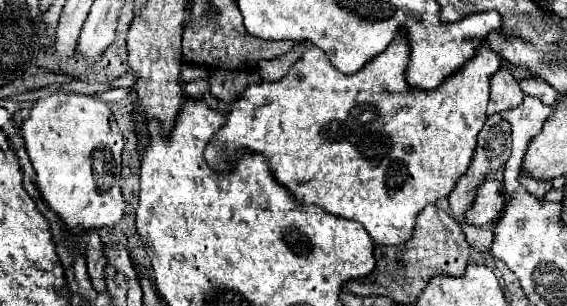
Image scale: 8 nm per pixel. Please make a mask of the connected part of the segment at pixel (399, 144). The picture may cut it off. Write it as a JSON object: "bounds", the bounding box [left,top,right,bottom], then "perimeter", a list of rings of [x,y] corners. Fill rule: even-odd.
{"bounds":[204,34,502,246],"perimeter":[[[398,34],[388,48],[378,54],[376,58],[372,58],[370,62],[366,62],[366,66],[362,70],[358,70],[356,74],[342,74],[340,70],[336,70],[328,56],[316,48],[314,44],[310,44],[304,52],[304,56],[288,70],[288,74],[276,82],[262,82],[262,84],[252,84],[252,88],[248,88],[248,92],[244,92],[244,96],[240,96],[240,100],[236,104],[230,106],[228,112],[228,120],[222,126],[222,130],[214,136],[212,144],[206,148],[204,156],[208,160],[208,164],[216,170],[224,170],[228,168],[228,162],[232,160],[232,152],[236,148],[248,148],[254,152],[264,154],[270,160],[270,168],[274,168],[274,176],[280,184],[284,184],[302,204],[318,204],[322,208],[326,208],[330,214],[348,218],[348,220],[356,220],[360,222],[370,238],[376,244],[384,244],[384,246],[396,246],[402,244],[408,236],[412,236],[412,228],[414,228],[414,220],[420,214],[420,210],[428,204],[436,204],[436,200],[446,198],[450,194],[450,190],[454,188],[458,176],[462,176],[468,170],[470,158],[474,154],[476,148],[476,136],[482,130],[484,122],[486,122],[486,106],[488,106],[488,96],[490,96],[490,78],[492,74],[502,66],[502,56],[492,52],[488,46],[480,46],[474,54],[474,58],[470,58],[460,70],[456,70],[454,74],[450,74],[436,90],[418,90],[418,88],[410,88],[406,82],[406,68],[408,68],[408,56],[410,56],[410,40],[404,34]]]}

